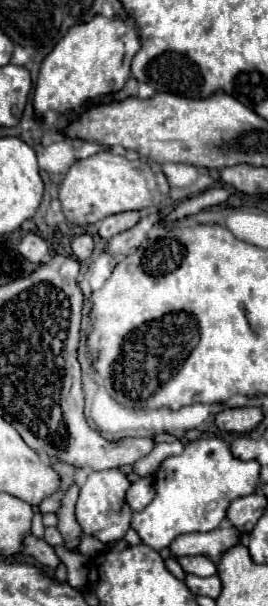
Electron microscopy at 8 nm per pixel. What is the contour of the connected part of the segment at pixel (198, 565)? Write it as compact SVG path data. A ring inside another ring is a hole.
M195 555L195 557L179 557L177 559L179 565L183 567L185 573L193 573L197 577L211 577L217 573L217 567L211 559L203 557L203 555Z

